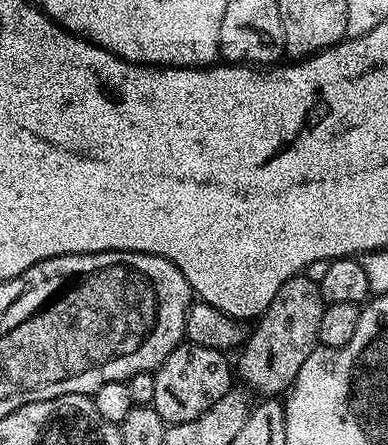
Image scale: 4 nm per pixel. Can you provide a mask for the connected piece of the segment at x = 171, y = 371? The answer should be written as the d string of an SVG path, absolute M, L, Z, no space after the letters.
M182 342L165 357L155 377L155 412L170 425L199 419L215 402L220 401L227 391L232 390L233 363L224 352L205 349L205 345Z

